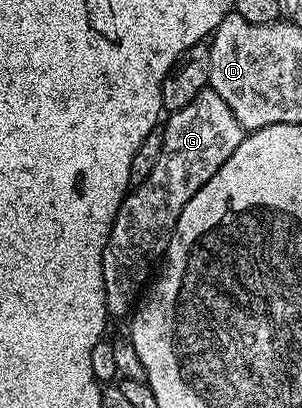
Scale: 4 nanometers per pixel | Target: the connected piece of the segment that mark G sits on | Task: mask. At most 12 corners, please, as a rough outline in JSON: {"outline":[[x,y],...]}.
{"outline":[[201,89],[164,118],[151,175],[103,247],[110,318],[126,316],[191,195],[247,130]]}

